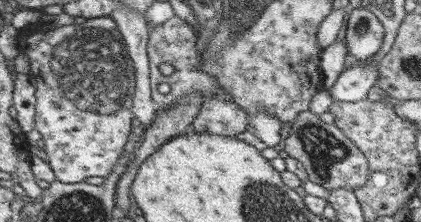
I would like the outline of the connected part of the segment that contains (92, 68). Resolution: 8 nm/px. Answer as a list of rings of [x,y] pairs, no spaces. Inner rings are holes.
[[[102,16],[100,18],[87,19],[82,24],[69,24],[60,26],[58,28],[44,31],[44,21],[38,20],[36,24],[32,25],[32,29],[27,31],[27,34],[22,36],[23,52],[29,57],[30,72],[29,77],[31,82],[37,86],[37,100],[36,107],[36,129],[41,134],[45,144],[45,152],[49,163],[52,165],[57,180],[62,183],[82,183],[86,178],[94,178],[94,176],[101,176],[104,178],[111,178],[114,173],[114,168],[120,160],[120,156],[126,150],[126,144],[130,140],[132,128],[134,128],[134,93],[137,85],[136,68],[134,60],[129,54],[129,50],[125,44],[124,36],[119,28],[117,21],[112,16]]]

